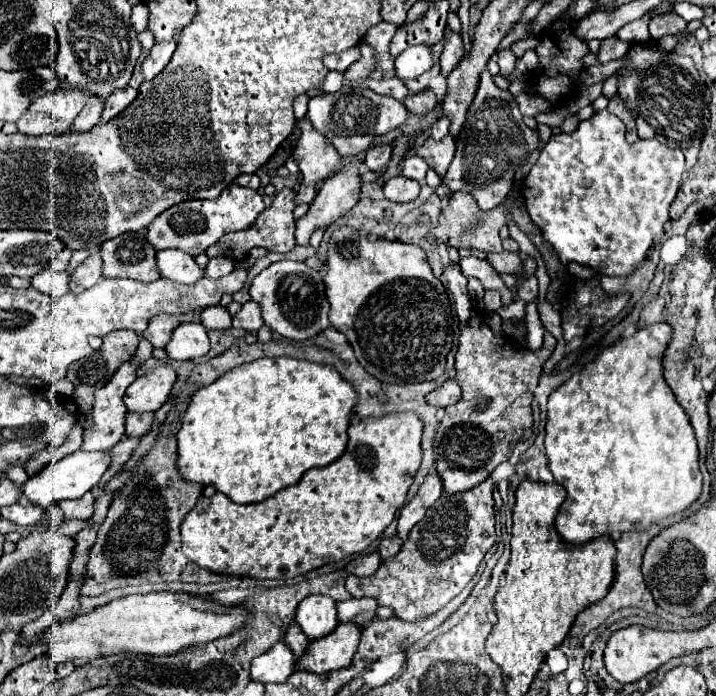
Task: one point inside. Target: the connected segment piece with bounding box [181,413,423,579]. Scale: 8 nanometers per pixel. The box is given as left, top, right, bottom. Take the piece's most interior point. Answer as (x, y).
(339, 510)

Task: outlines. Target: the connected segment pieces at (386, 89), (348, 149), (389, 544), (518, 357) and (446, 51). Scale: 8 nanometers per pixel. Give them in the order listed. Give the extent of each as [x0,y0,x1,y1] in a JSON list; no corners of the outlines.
[[363,77,409,101],[325,135,373,157],[377,537,403,561],[433,309,555,495],[439,29,463,75]]

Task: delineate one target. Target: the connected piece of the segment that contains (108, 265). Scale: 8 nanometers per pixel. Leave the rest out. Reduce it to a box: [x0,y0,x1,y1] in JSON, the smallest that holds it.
[99,233,159,283]

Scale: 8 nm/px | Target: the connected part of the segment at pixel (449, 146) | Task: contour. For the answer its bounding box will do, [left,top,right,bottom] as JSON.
[415,135,455,177]

